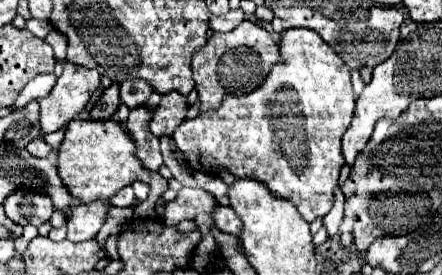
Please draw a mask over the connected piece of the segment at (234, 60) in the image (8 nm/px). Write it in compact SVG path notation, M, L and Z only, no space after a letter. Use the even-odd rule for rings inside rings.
M246 20L232 32L214 32L206 46L192 56L192 72L202 110L216 108L226 94L242 96L244 92L250 92L264 80L264 76L268 76L274 62L280 62L278 44L262 26Z

